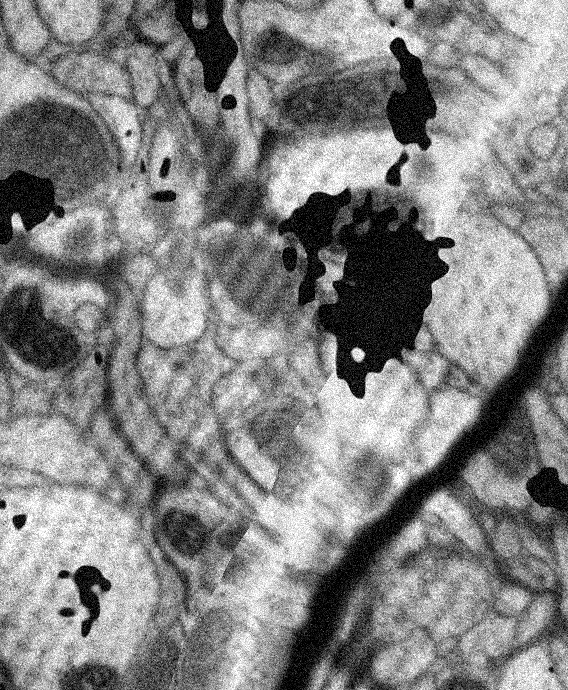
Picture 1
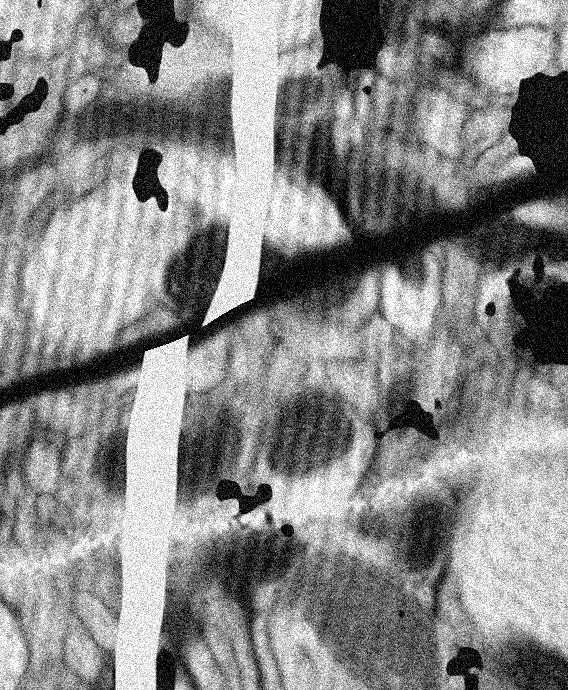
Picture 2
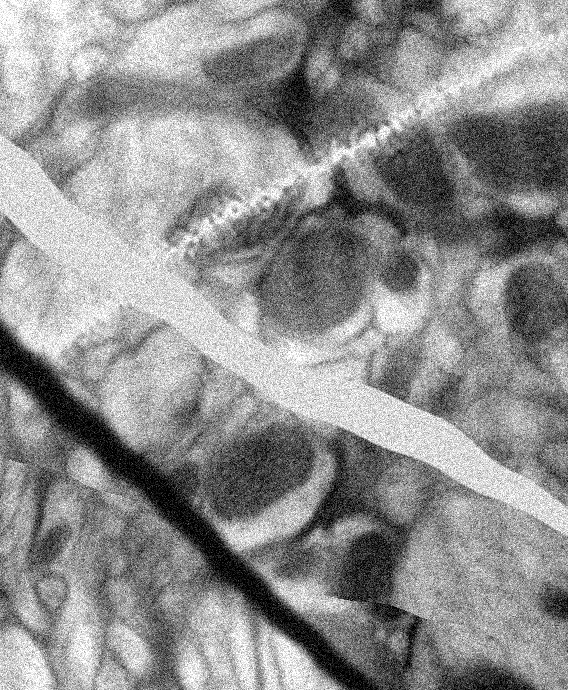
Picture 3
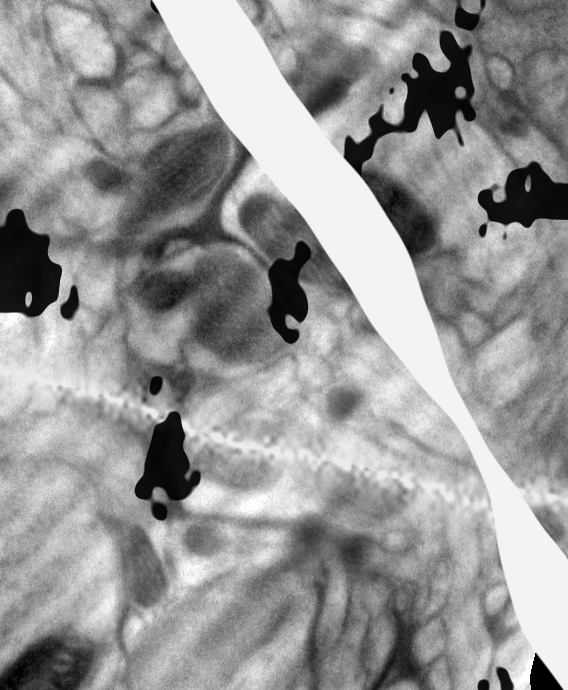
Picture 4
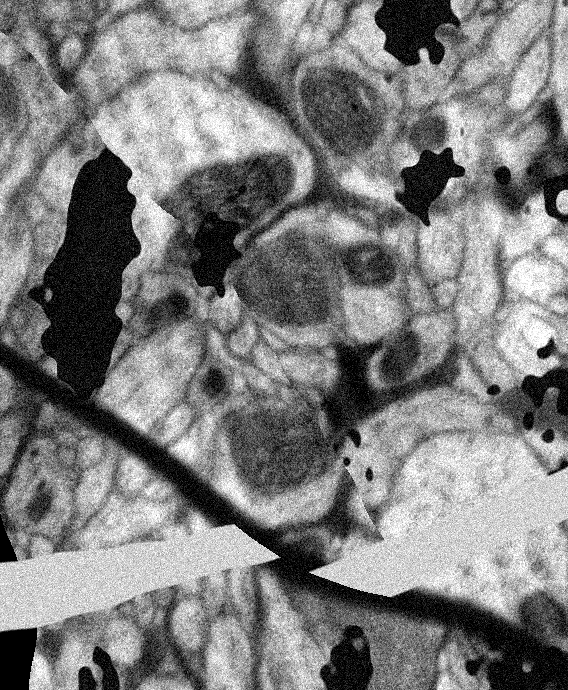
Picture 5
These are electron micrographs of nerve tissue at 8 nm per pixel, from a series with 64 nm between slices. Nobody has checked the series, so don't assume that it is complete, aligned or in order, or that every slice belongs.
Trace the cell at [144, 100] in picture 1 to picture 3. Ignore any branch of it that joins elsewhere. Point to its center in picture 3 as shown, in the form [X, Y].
[412, 60]

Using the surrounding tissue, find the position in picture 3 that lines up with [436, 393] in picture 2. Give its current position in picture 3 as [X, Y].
[431, 384]

